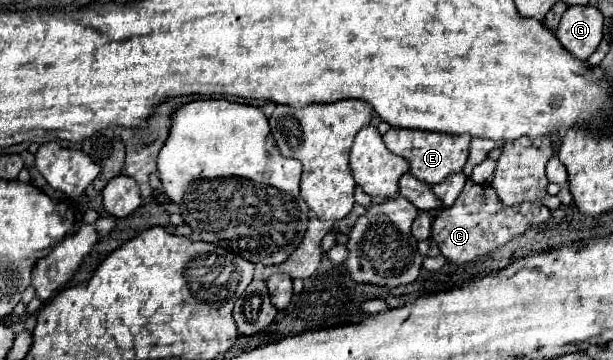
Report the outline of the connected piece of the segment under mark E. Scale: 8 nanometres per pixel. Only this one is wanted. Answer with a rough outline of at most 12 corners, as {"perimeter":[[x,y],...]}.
{"perimeter":[[390,129],[386,147],[430,185],[462,171],[470,135]]}

